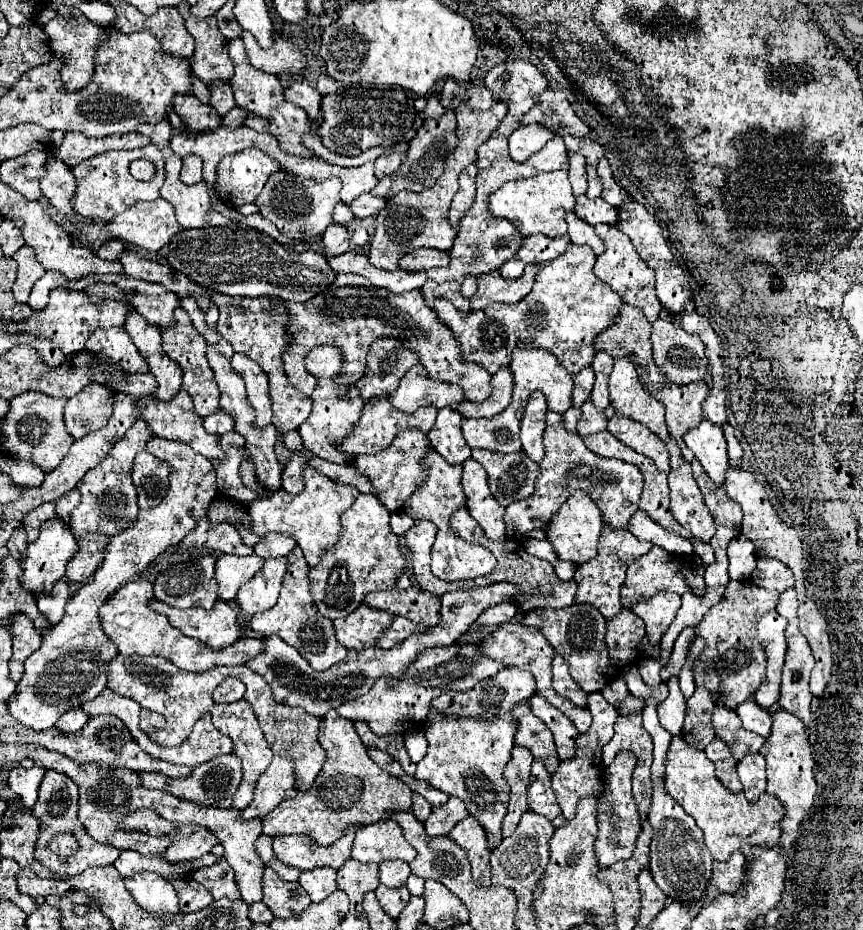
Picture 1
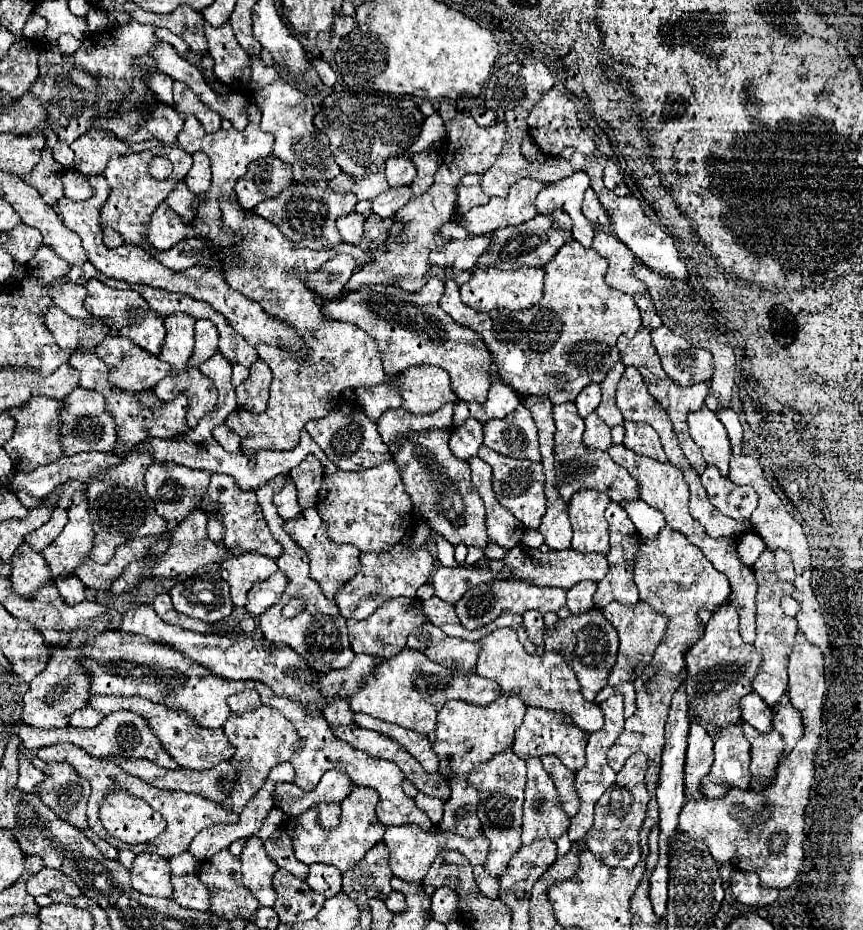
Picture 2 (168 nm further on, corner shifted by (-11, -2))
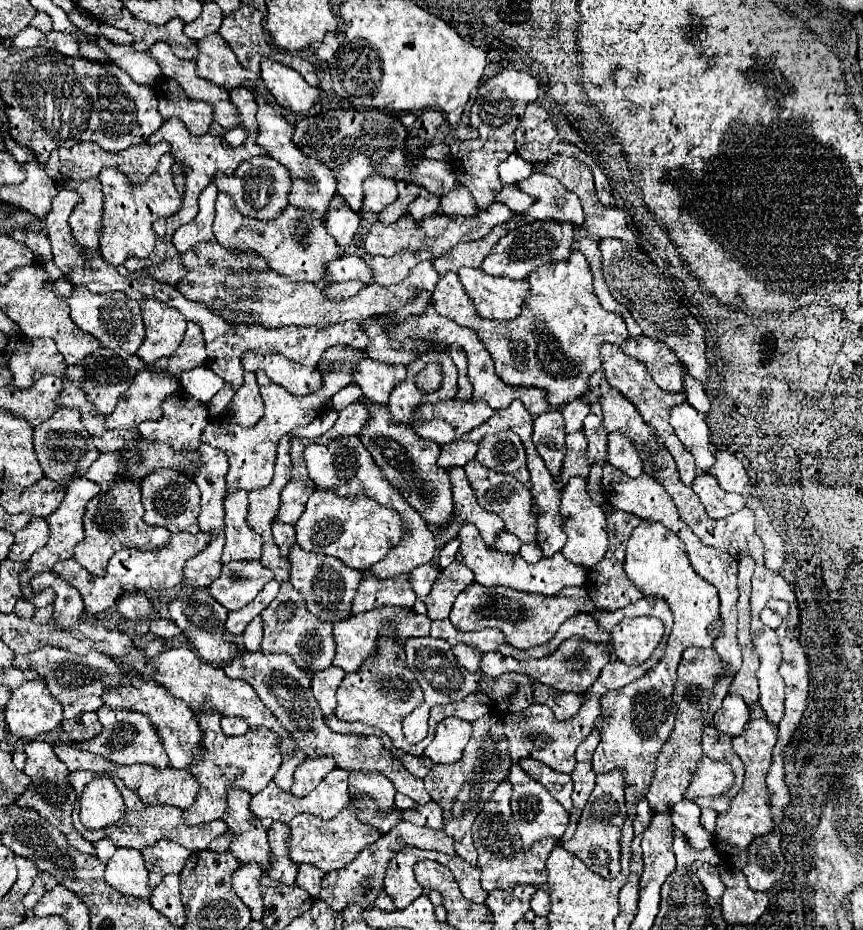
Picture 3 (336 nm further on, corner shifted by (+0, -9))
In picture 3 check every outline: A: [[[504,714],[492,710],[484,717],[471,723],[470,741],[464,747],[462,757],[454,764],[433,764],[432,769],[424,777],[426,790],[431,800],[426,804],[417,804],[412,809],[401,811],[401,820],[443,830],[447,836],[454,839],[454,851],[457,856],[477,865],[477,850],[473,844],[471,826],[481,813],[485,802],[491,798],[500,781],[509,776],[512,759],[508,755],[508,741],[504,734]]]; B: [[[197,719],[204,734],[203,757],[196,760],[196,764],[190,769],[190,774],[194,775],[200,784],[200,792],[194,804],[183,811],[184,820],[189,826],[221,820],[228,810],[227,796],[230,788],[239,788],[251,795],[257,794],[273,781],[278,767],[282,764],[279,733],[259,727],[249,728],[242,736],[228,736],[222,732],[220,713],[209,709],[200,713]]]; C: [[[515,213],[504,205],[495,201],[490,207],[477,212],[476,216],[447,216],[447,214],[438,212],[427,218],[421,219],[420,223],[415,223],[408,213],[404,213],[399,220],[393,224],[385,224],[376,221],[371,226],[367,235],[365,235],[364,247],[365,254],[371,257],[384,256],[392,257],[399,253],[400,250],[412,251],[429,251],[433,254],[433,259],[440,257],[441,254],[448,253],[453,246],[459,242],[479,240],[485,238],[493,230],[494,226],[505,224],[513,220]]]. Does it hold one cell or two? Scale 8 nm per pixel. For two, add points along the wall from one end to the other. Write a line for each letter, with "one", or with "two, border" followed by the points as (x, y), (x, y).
A: two, border (431, 798), (441, 809), (443, 829)
B: one
C: one

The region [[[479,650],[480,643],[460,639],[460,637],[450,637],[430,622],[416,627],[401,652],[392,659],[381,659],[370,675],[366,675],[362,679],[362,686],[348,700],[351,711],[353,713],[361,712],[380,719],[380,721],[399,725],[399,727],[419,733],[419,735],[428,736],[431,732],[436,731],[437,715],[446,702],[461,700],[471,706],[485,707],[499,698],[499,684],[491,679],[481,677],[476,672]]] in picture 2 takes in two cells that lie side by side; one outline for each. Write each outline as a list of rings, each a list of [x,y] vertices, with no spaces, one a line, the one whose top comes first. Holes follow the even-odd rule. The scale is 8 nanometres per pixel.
[[[430,622],[416,627],[406,646],[420,651],[439,666],[460,671],[460,674],[471,675],[476,672],[480,643],[450,637]]]
[[[405,646],[392,659],[381,659],[375,666],[375,669],[372,669],[370,675],[366,675],[362,679],[362,686],[351,695],[348,701],[353,713],[361,712],[370,715],[370,717],[380,719],[380,721],[399,725],[399,727],[419,733],[419,735],[428,736],[431,732],[436,731],[437,715],[446,702],[461,700],[464,703],[469,703],[471,706],[485,707],[497,700],[499,695],[499,684],[491,679],[481,677],[478,672],[473,672],[471,675],[460,674],[460,671],[439,666],[438,663],[429,660],[420,651]]]

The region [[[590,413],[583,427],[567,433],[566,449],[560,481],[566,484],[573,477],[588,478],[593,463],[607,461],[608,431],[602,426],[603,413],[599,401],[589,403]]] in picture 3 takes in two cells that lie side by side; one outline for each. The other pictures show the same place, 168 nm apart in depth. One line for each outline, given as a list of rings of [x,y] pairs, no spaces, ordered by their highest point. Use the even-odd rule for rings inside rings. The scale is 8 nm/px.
[[[599,401],[589,403],[590,413],[586,416],[582,430],[588,440],[587,456],[592,463],[607,461],[608,431],[602,426],[603,413]]]
[[[583,430],[567,433],[565,438],[566,449],[560,481],[566,484],[573,477],[588,478],[593,463],[588,458],[588,440]]]

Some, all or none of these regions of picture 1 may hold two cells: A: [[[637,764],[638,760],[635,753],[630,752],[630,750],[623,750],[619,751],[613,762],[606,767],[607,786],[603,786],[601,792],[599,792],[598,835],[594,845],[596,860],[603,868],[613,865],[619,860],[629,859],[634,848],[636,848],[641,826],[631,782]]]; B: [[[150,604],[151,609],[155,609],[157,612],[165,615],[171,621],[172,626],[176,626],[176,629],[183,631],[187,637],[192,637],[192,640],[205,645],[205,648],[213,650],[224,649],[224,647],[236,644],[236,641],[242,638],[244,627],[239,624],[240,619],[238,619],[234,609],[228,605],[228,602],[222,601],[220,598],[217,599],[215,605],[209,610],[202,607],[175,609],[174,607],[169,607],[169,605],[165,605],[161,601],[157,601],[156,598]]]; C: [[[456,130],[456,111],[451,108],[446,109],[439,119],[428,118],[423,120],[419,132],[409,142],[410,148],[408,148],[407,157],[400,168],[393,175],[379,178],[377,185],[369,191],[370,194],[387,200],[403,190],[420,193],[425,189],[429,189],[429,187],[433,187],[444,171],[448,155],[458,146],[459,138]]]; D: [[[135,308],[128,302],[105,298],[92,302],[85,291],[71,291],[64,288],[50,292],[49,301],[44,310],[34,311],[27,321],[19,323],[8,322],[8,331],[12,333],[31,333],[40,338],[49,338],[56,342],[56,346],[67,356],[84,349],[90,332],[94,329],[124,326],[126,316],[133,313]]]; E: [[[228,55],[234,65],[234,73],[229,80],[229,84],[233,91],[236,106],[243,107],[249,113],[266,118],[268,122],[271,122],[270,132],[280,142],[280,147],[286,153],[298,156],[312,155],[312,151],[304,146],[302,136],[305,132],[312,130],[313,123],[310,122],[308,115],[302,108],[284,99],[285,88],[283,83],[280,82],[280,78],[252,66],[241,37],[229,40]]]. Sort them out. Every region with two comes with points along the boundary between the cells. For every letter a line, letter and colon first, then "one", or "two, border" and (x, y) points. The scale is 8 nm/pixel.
A: one
B: one
C: one
D: one
E: one

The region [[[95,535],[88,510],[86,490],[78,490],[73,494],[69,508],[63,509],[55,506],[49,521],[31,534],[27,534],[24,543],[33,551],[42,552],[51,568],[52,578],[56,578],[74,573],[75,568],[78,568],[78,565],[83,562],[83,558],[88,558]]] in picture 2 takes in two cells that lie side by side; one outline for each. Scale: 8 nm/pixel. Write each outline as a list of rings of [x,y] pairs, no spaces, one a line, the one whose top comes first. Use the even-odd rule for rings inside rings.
[[[86,490],[75,491],[67,512],[68,523],[63,532],[42,551],[51,568],[52,578],[74,573],[83,558],[88,558],[96,535],[88,510]]]
[[[55,506],[49,521],[31,534],[27,534],[24,543],[31,547],[33,551],[42,552],[45,547],[48,547],[52,541],[59,537],[66,523],[68,523],[67,509]]]

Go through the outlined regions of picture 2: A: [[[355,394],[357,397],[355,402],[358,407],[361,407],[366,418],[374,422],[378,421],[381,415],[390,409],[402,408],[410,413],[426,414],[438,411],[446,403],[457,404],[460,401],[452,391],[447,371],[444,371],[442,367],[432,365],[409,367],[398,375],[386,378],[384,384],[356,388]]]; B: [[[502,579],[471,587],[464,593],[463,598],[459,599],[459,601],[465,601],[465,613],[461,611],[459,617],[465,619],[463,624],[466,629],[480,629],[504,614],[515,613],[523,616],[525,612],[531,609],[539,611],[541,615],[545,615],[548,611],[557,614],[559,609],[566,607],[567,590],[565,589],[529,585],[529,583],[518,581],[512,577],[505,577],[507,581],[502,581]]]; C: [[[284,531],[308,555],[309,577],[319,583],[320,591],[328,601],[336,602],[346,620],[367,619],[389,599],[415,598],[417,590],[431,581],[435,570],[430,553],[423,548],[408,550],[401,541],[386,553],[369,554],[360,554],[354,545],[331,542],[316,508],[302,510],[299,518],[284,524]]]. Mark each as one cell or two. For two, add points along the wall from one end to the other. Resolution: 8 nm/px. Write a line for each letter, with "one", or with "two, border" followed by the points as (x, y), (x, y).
A: two, border (385, 383), (393, 384), (397, 388), (401, 407)
B: one
C: two, border (360, 554), (358, 570), (338, 591), (335, 596), (336, 601)

